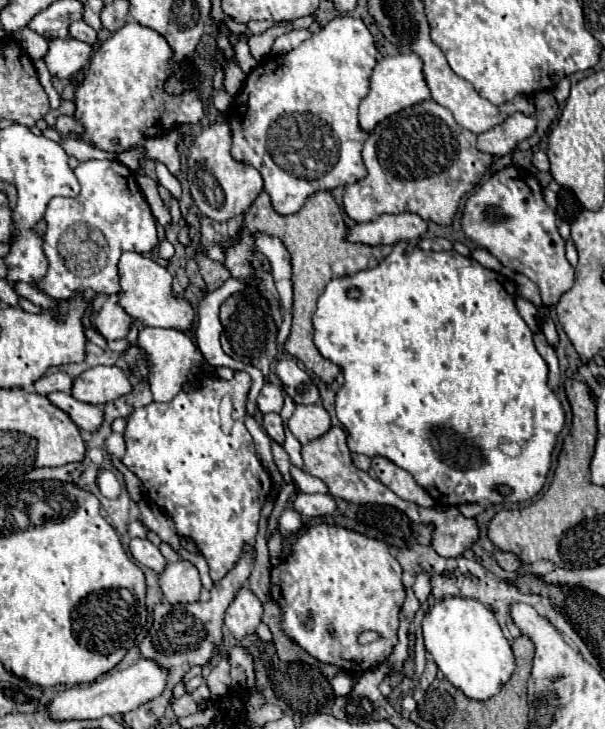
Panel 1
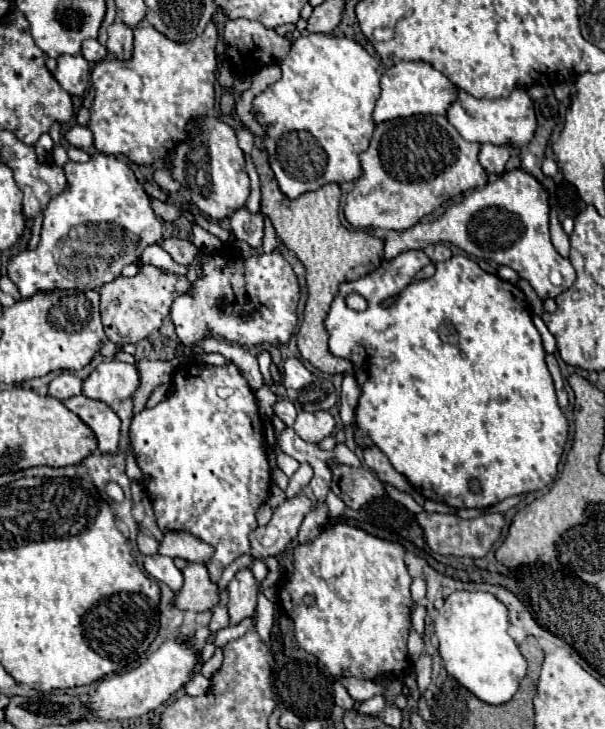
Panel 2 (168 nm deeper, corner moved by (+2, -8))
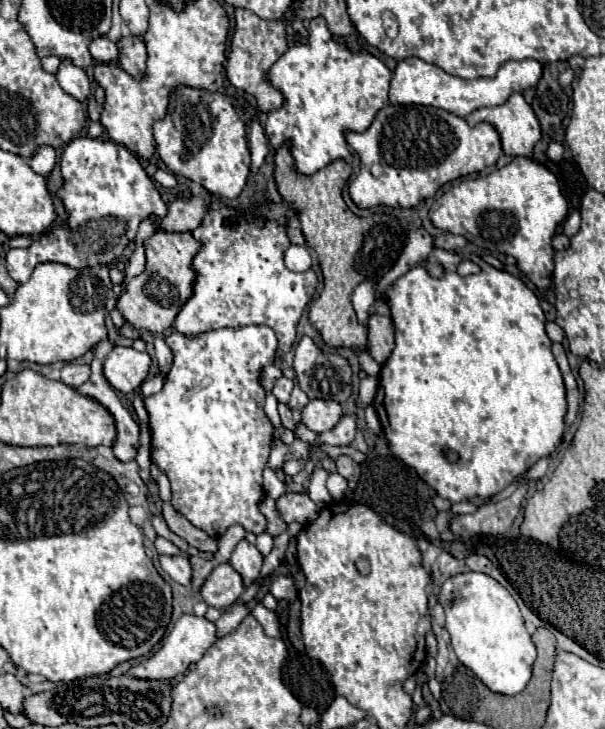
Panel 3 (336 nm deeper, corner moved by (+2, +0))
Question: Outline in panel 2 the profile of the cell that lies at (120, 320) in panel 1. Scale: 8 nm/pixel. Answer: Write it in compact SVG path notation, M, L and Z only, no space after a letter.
M141 266L139 274L133 278L119 276L111 284L105 284L101 294L101 322L105 328L105 336L117 344L119 348L123 344L135 344L149 336L151 332L159 330L163 318L169 316L171 304L177 296L189 290L189 282L185 276L177 274L163 274L155 266Z

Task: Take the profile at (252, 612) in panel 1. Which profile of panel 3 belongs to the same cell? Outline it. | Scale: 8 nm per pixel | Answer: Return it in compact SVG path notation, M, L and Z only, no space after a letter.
M241 540L233 554L231 554L231 566L243 576L243 582L249 586L253 584L259 574L261 574L261 566L263 566L263 554L257 550L255 544L249 544L247 540Z

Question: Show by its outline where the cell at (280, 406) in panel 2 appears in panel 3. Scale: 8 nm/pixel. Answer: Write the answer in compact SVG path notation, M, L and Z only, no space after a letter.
M295 384L295 388L293 388L293 394L291 394L291 408L297 408L297 410L303 410L305 406L307 406L307 402L309 402L309 398L307 398L307 394Z

